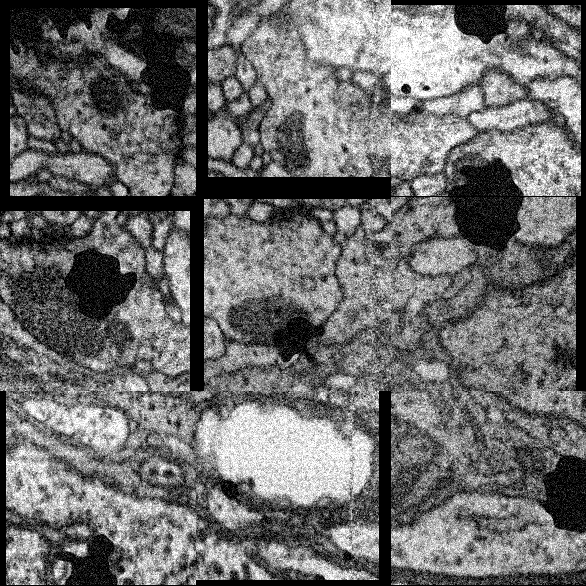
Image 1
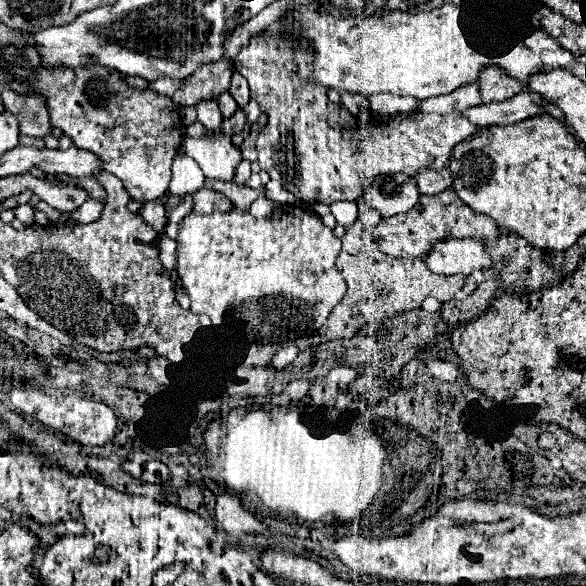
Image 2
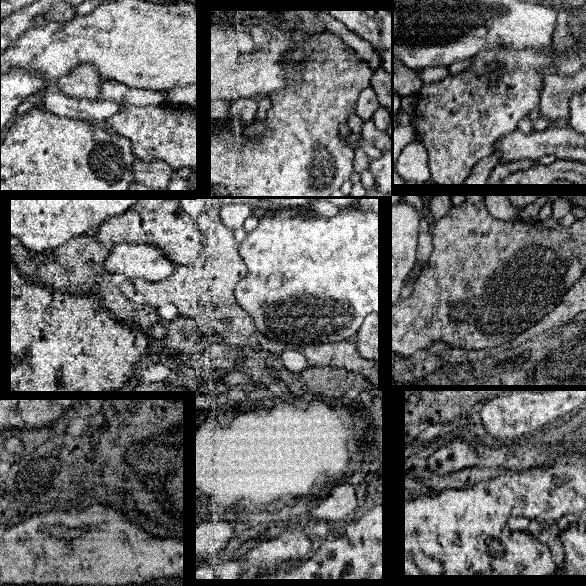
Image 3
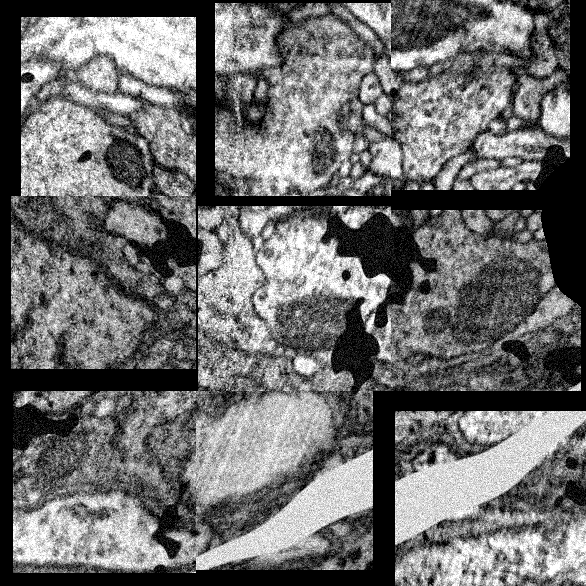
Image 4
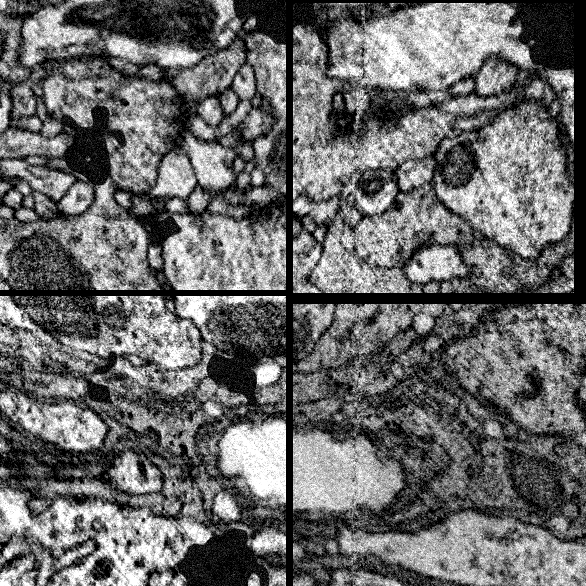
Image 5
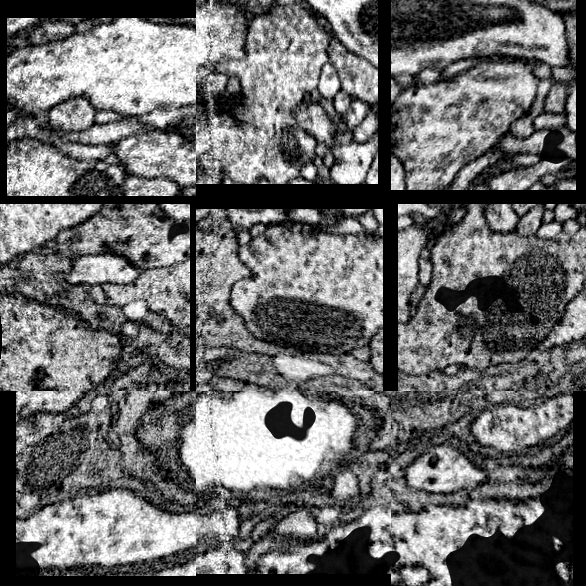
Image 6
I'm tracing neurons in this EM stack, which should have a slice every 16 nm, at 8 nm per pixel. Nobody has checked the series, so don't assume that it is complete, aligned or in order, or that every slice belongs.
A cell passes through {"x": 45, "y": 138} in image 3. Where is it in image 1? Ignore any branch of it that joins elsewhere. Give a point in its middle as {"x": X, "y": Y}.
{"x": 531, "y": 183}

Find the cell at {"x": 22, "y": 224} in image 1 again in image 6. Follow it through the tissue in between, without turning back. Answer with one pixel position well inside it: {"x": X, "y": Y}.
{"x": 564, "y": 212}

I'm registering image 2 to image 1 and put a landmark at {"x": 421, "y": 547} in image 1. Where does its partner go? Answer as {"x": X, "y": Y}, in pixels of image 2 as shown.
{"x": 410, "y": 557}

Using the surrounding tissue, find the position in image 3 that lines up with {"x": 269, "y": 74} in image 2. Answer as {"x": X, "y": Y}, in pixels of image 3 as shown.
{"x": 335, "y": 86}

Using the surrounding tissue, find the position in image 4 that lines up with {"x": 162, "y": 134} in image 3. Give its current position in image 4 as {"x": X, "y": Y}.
{"x": 181, "y": 142}

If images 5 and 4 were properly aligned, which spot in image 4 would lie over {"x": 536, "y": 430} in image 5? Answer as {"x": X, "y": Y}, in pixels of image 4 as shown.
{"x": 63, "y": 409}

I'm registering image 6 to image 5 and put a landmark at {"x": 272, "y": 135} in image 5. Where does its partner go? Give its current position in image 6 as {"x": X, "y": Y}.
{"x": 300, "y": 130}

